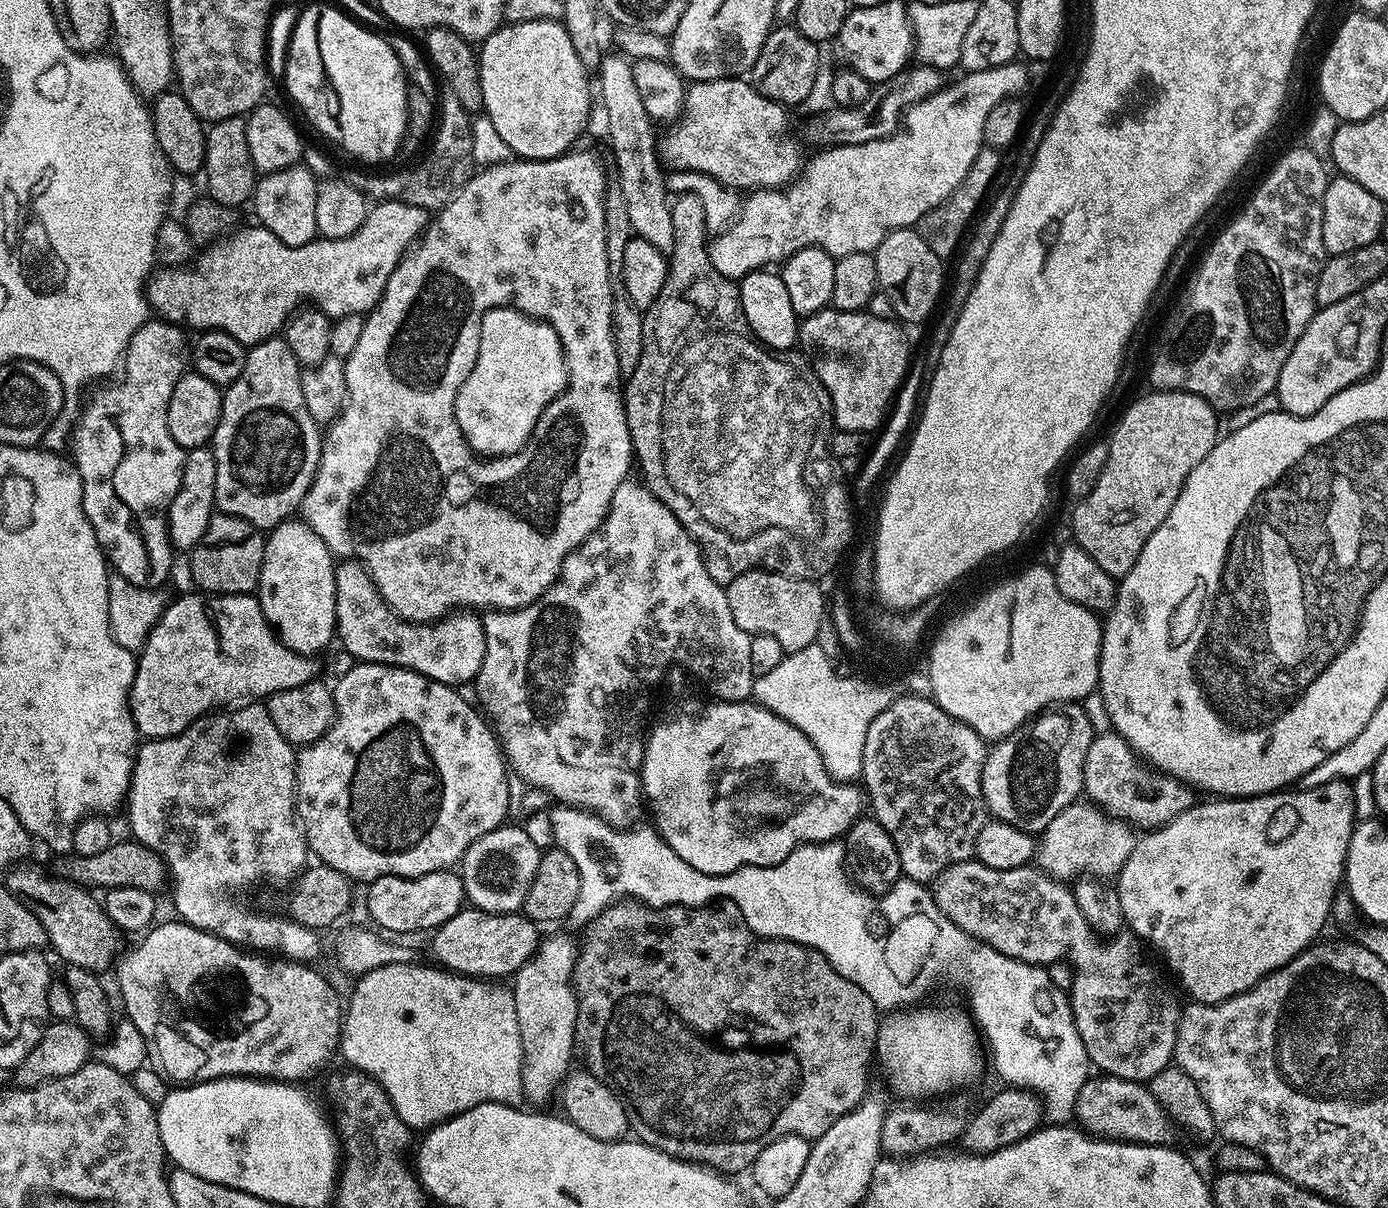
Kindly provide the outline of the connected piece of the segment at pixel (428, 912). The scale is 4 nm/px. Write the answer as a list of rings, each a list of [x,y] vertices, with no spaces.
[[[456,870],[431,872],[414,878],[383,876],[371,881],[366,891],[371,923],[388,934],[435,930],[450,922],[450,918],[454,918],[454,914],[458,914],[466,904],[460,873]]]

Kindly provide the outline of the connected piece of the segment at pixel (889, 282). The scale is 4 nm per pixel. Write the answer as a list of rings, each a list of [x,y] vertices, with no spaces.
[[[915,227],[899,228],[886,238],[882,238],[874,255],[878,266],[879,291],[884,292],[886,298],[890,298],[896,316],[901,321],[909,320],[912,324],[920,324],[932,311],[933,313],[937,311],[946,288],[946,280],[944,284],[946,264],[938,258],[938,254],[934,254],[934,250],[930,250],[930,246],[926,246],[926,242]]]

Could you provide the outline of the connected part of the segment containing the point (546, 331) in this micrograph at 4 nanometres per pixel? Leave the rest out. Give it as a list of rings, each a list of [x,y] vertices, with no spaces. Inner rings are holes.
[[[492,308],[483,315],[479,330],[478,358],[455,396],[455,418],[464,440],[476,455],[484,458],[509,456],[528,440],[546,406],[564,392],[568,368],[557,332],[516,308]]]

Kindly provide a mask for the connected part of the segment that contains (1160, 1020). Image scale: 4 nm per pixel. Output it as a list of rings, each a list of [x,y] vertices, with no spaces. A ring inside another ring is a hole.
[[[975,858],[963,860],[958,864],[952,864],[941,876],[937,876],[930,888],[931,894],[936,900],[936,904],[942,912],[950,918],[950,922],[954,922],[954,926],[958,926],[967,934],[973,936],[975,940],[988,944],[995,950],[1006,954],[1015,960],[1021,960],[1027,964],[1039,964],[1041,966],[1049,966],[1060,961],[1064,961],[1072,968],[1072,988],[1070,991],[1070,1003],[1072,1005],[1072,1017],[1076,1020],[1076,1029],[1078,1030],[1078,1038],[1082,1038],[1083,1048],[1087,1052],[1089,1061],[1101,1073],[1120,1077],[1126,1081],[1138,1081],[1147,1083],[1152,1080],[1155,1074],[1158,1074],[1166,1067],[1171,1065],[1175,1057],[1177,1028],[1180,1021],[1180,1013],[1182,1004],[1179,1004],[1177,996],[1170,990],[1165,978],[1156,968],[1155,964],[1148,958],[1144,948],[1143,941],[1140,940],[1135,933],[1119,932],[1113,937],[1101,938],[1086,922],[1086,918],[1082,914],[1082,910],[1078,908],[1078,902],[1074,898],[1071,887],[1065,881],[1056,880],[1052,876],[1047,876],[1041,872],[1039,867],[1025,866],[1023,868],[1015,868],[1014,870],[994,870],[994,866],[986,866]]]

